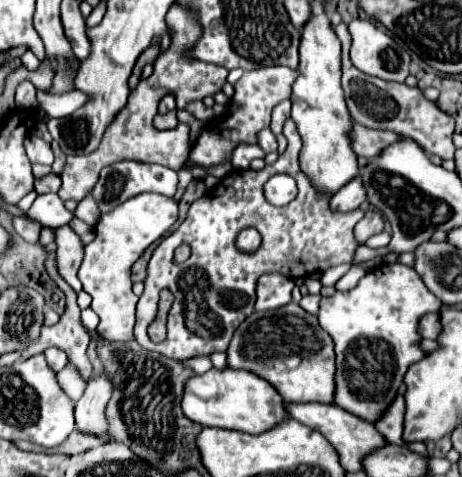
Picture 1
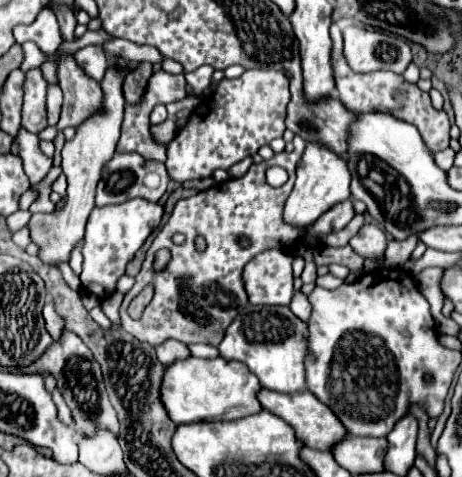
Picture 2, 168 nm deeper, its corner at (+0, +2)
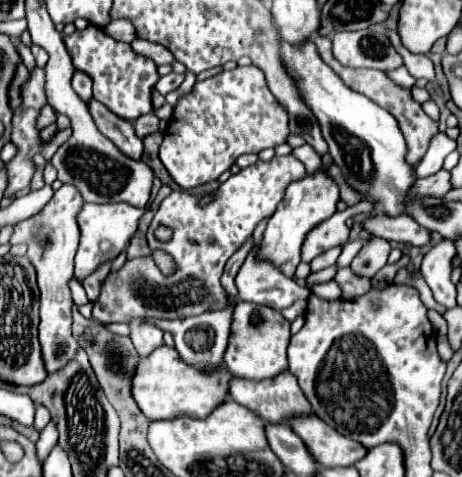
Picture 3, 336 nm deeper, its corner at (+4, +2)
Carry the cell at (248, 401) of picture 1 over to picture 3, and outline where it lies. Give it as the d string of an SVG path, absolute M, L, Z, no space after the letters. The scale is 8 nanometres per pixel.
M162 346L138 364L138 372L134 376L134 400L138 400L138 406L142 406L142 412L150 420L170 420L180 416L206 418L226 402L232 378L234 376L224 366L214 368L214 372L202 372L202 368L186 364L174 348Z

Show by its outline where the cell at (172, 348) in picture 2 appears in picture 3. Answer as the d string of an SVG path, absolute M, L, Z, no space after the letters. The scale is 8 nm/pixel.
M132 320L130 328L132 328L134 346L136 346L136 350L138 350L138 354L142 358L164 344L164 332L160 328L156 328L156 326L144 324L142 320Z

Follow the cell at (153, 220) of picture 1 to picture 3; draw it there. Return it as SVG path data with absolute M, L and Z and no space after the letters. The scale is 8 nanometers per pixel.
M118 202L118 204L84 204L82 212L78 214L80 224L80 246L76 252L76 272L78 280L88 278L94 274L104 262L114 260L120 252L126 250L130 238L138 230L138 222L146 210L134 208L132 204Z

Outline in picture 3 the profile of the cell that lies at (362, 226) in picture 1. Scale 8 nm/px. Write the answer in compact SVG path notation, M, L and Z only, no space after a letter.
M370 236L364 244L364 248L356 254L356 258L352 260L350 268L366 278L374 278L378 274L378 270L382 270L386 266L390 254L390 244L386 240L380 240L376 236Z

